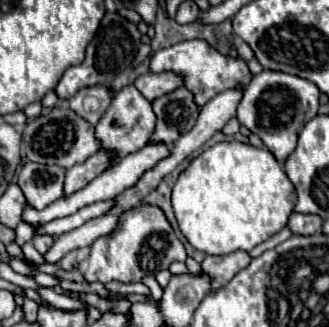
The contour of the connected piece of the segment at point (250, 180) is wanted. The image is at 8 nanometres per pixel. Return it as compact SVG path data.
M227 141L205 149L199 157L191 161L191 165L179 175L173 187L171 203L181 233L195 249L207 255L229 255L239 249L251 251L259 243L279 233L287 225L289 215L293 213L297 193L293 191L293 183L289 183L285 169L269 149L257 149L241 141Z

